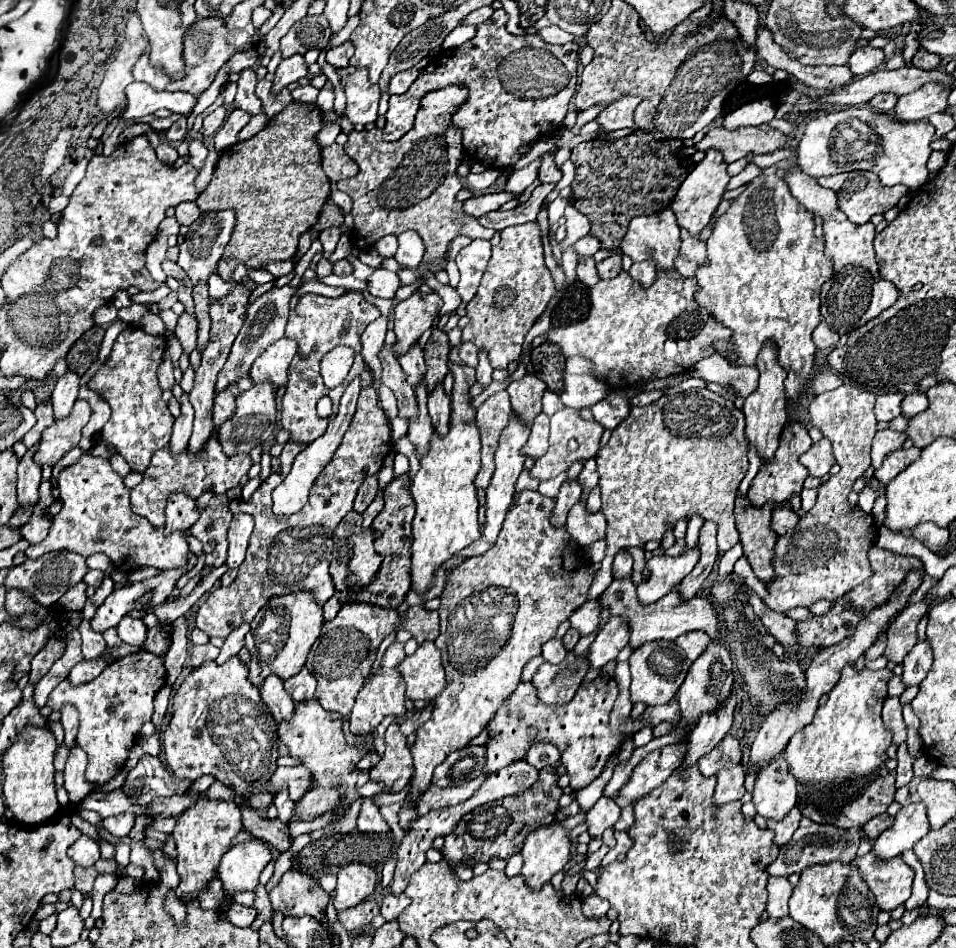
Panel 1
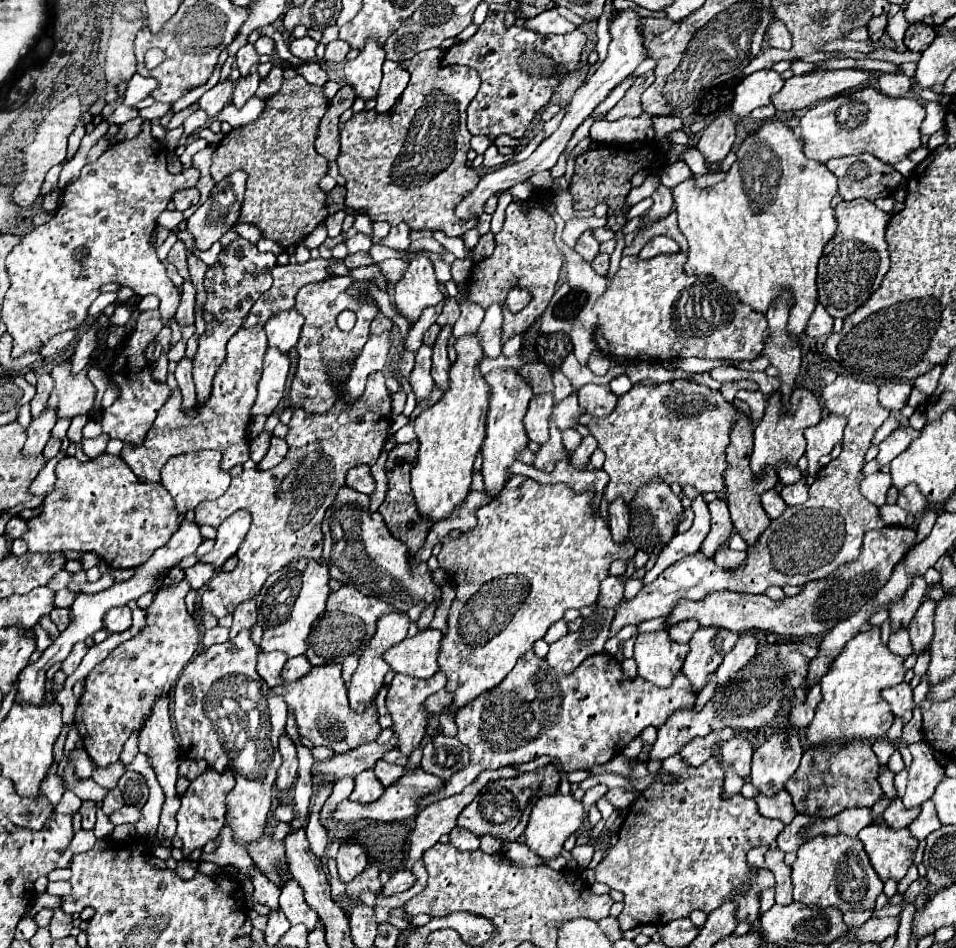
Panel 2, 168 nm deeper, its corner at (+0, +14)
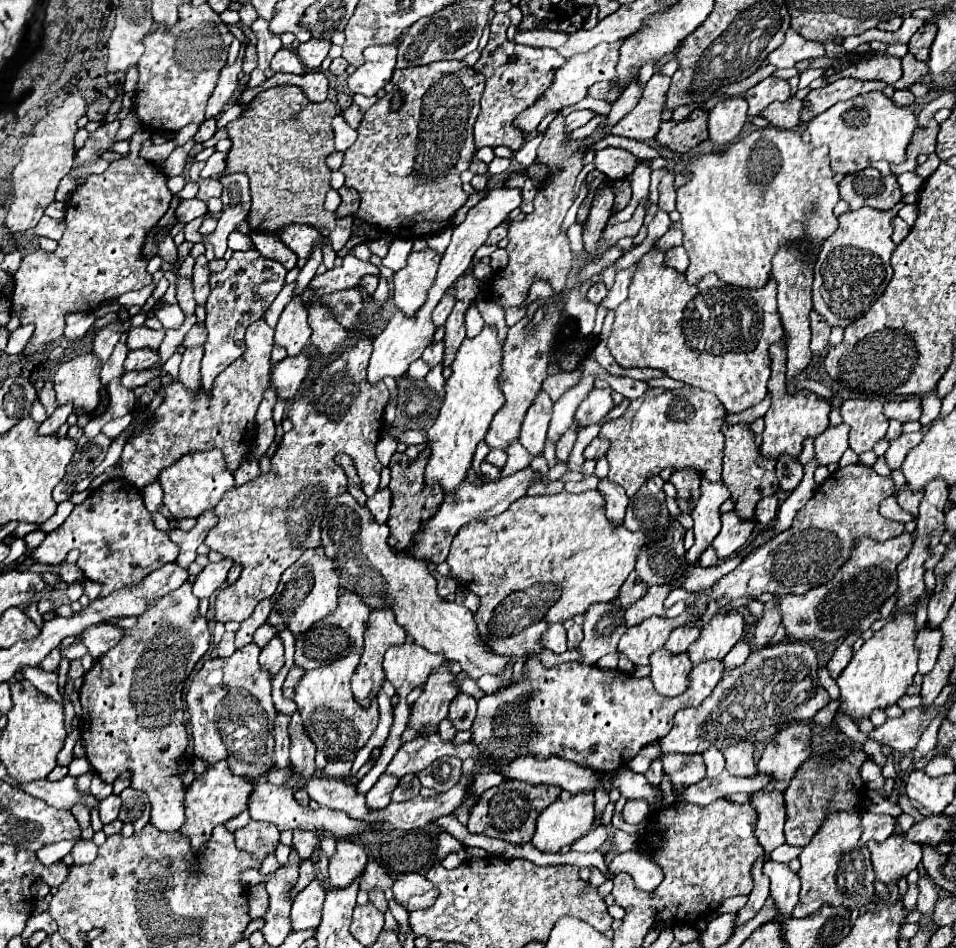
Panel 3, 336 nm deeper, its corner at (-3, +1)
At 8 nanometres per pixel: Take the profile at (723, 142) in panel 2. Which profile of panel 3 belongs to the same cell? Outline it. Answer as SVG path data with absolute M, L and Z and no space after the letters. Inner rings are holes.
M730 97L726 101L720 101L708 117L708 131L710 131L710 141L716 147L724 147L732 143L738 133L742 131L742 125L746 121L746 111L748 105L744 97Z

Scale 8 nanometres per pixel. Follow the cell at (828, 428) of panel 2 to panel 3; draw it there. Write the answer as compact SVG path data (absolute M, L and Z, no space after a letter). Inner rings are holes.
M840 423L836 427L828 427L822 435L814 439L818 465L838 463L842 453L848 449L848 431L850 427L846 423Z

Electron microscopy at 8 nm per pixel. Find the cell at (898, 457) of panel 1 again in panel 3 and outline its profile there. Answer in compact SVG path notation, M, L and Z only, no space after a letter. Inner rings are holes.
M918 431L918 433L902 435L900 439L892 441L890 447L888 447L888 451L886 451L886 455L884 455L888 467L890 467L892 471L894 471L894 469L900 469L902 463L904 463L904 457L908 455L908 451L910 451L912 447L916 447L916 445L922 441L922 437L924 437L922 431Z

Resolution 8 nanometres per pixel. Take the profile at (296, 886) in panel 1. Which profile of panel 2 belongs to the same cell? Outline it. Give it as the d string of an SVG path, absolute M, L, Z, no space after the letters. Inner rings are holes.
M265 830L263 838L259 838L259 842L251 842L251 846L247 846L249 856L253 858L255 866L261 868L261 872L275 884L279 884L279 872L275 870L275 862L283 860L283 842L273 842L271 834Z

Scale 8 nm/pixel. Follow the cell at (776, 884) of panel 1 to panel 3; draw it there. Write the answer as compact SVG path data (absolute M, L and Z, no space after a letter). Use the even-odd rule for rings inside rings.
M766 861L762 871L770 877L770 897L776 901L776 917L792 915L800 893L798 875L792 873L788 865L776 861Z

